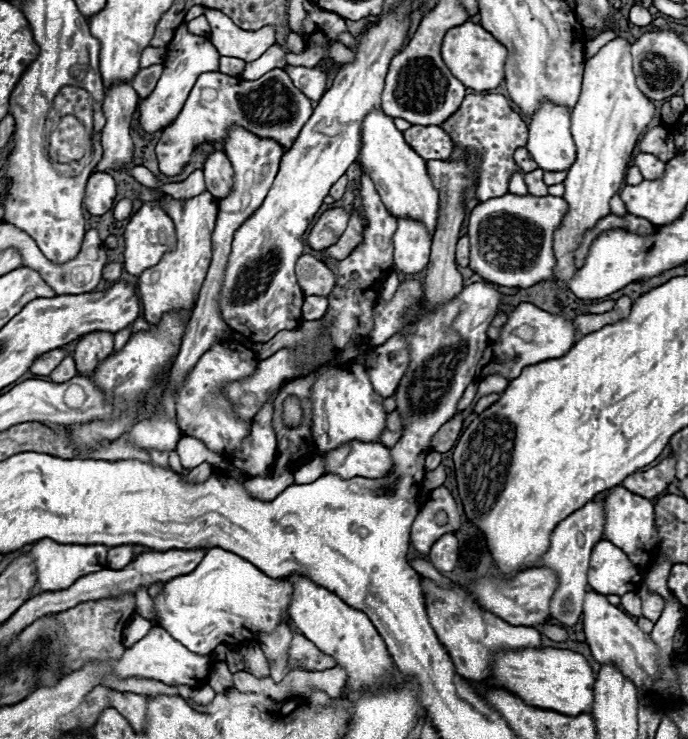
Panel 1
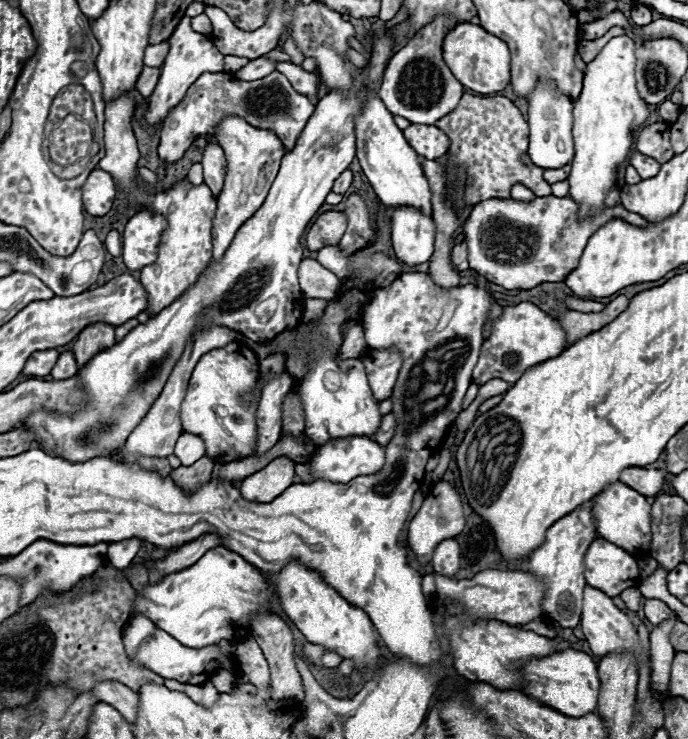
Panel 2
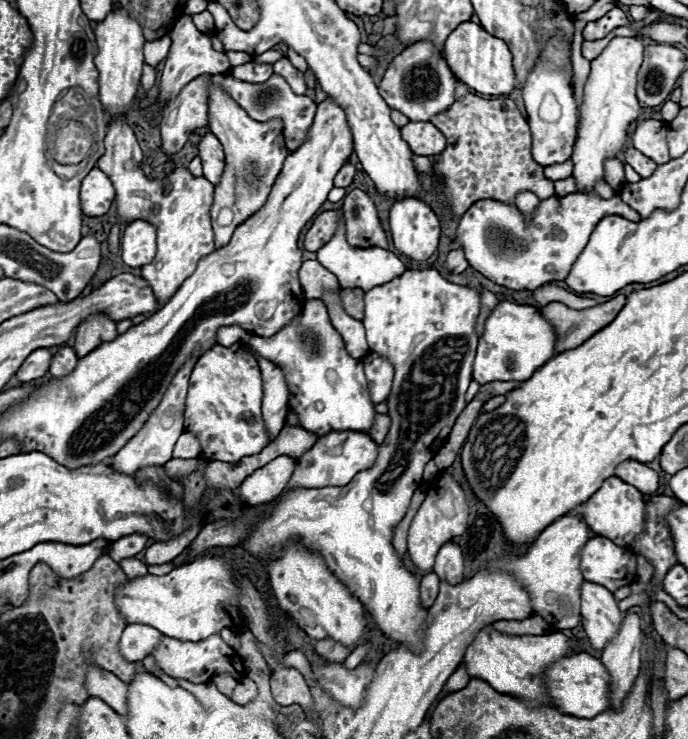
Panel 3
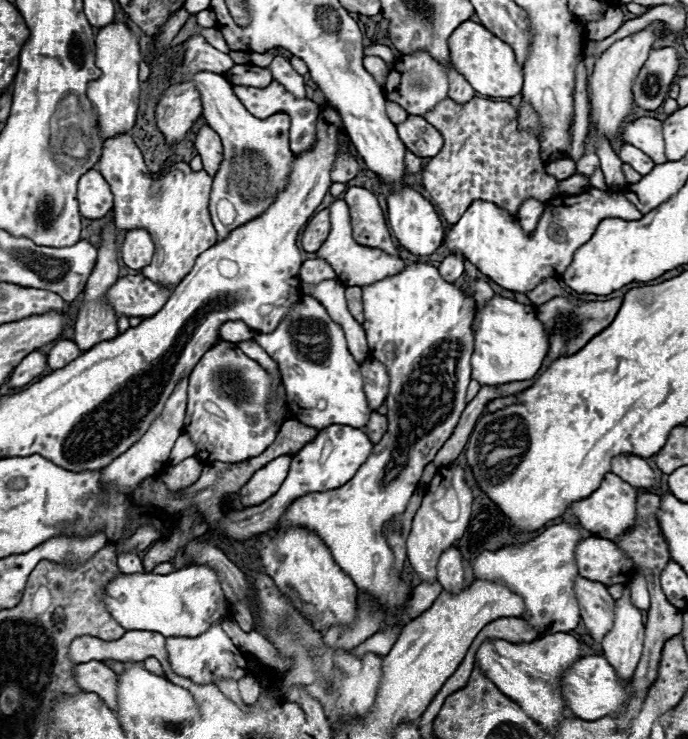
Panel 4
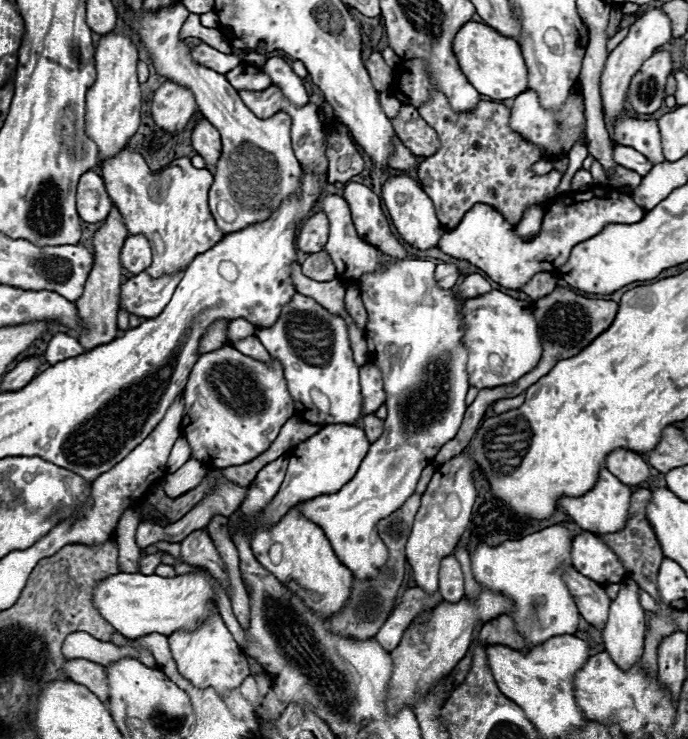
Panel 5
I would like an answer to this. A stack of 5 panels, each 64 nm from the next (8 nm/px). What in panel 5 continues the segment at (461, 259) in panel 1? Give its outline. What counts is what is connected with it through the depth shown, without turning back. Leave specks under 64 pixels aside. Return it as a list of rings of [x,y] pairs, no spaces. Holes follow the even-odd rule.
[[[438,264],[434,270],[434,276],[442,290],[450,290],[456,284],[460,272],[458,272],[458,266],[454,266],[454,264]]]

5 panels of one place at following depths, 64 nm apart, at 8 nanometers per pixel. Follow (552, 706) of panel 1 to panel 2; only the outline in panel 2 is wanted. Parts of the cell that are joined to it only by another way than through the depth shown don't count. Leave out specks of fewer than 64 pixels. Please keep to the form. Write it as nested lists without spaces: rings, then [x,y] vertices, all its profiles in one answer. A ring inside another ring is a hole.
[[[562,650],[552,656],[540,660],[528,660],[524,664],[524,680],[526,688],[522,690],[526,696],[538,700],[544,706],[550,706],[566,716],[586,716],[596,712],[598,708],[598,694],[600,694],[600,678],[598,678],[598,664],[584,652],[576,650]]]

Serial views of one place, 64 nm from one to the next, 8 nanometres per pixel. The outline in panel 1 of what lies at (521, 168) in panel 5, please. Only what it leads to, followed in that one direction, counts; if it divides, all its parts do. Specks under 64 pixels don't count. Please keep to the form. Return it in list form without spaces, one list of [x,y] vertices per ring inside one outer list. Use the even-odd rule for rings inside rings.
[[[468,94],[464,98],[462,106],[452,116],[448,116],[448,120],[444,120],[440,124],[440,128],[444,128],[450,134],[454,146],[460,148],[466,158],[474,158],[476,160],[476,176],[478,176],[478,182],[476,182],[476,200],[484,202],[488,198],[504,196],[508,192],[508,182],[510,182],[512,174],[520,170],[520,166],[514,162],[514,152],[518,148],[524,147],[528,140],[528,124],[510,106],[508,98],[502,96],[502,94]],[[532,170],[532,172],[522,172],[524,174],[524,182],[528,186],[528,192],[532,196],[546,196],[548,194],[548,186],[543,182],[543,170]]]

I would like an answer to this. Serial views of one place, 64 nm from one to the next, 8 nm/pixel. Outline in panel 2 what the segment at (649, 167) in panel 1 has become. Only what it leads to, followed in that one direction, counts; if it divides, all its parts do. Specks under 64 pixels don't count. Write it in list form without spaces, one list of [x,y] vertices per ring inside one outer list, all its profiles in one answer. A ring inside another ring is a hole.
[[[630,152],[628,162],[638,170],[638,174],[640,174],[644,180],[656,176],[656,172],[660,170],[660,164],[658,164],[656,160],[652,160],[652,158],[648,158],[648,156],[640,154],[640,152]]]

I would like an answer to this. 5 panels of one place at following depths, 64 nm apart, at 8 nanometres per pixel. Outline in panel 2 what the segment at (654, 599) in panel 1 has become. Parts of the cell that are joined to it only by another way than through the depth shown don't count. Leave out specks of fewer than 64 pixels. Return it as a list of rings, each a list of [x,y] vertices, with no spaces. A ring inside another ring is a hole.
[[[646,600],[644,602],[644,614],[652,626],[660,626],[666,618],[672,618],[672,610],[662,600]]]

